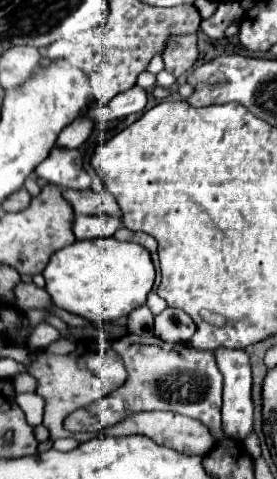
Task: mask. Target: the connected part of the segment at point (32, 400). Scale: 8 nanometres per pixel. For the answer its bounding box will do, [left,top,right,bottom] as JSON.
[17,394,45,426]

